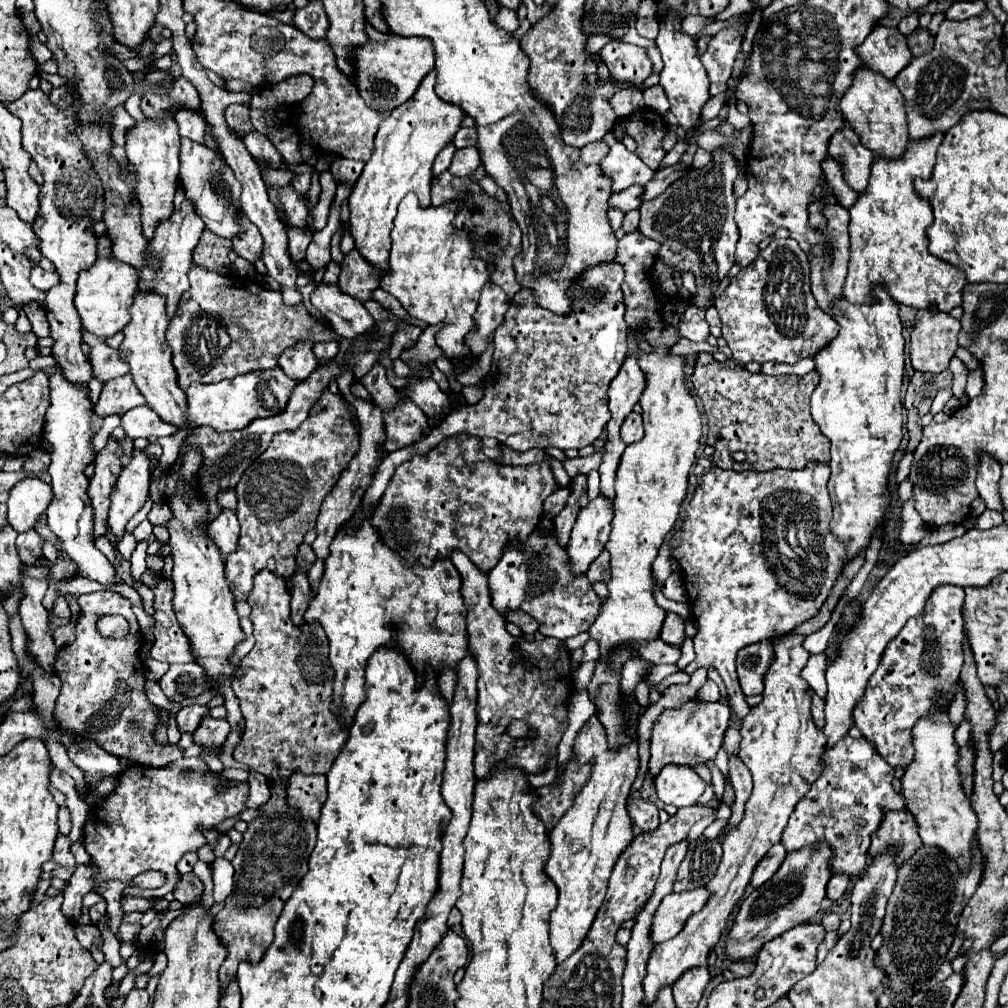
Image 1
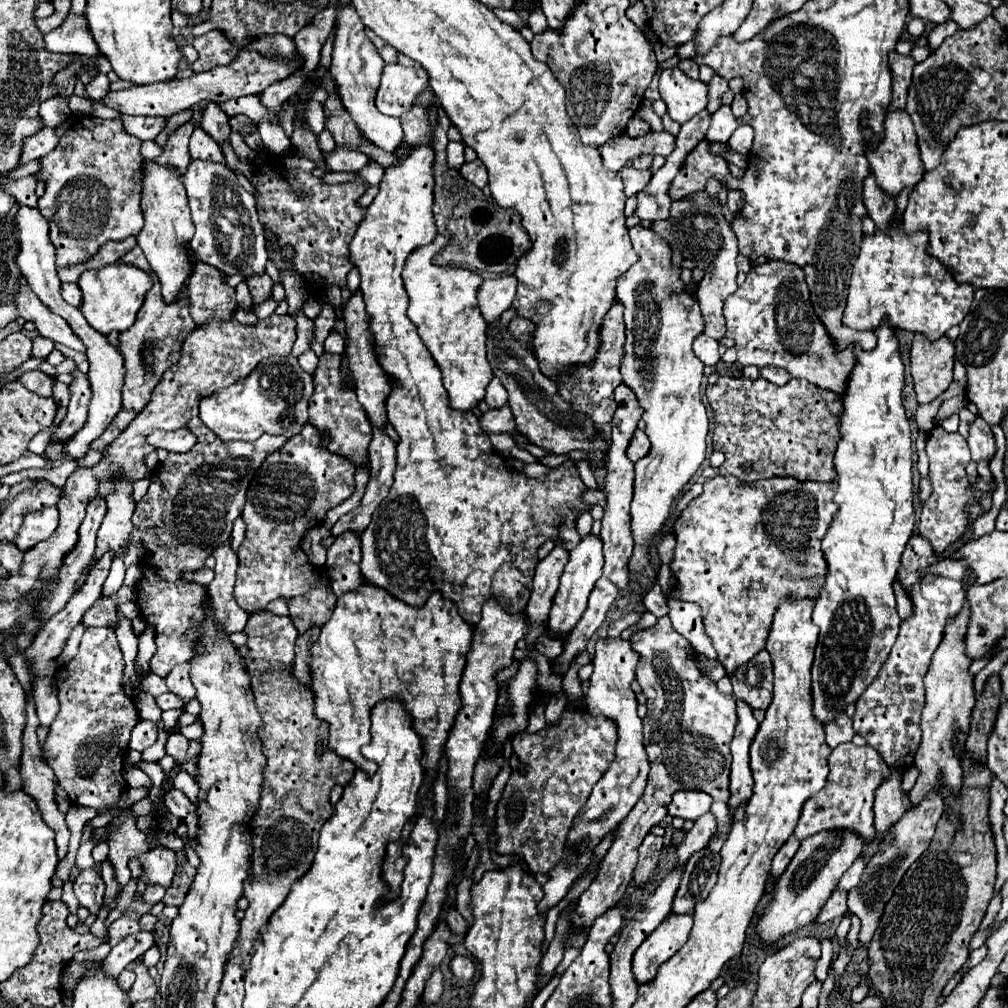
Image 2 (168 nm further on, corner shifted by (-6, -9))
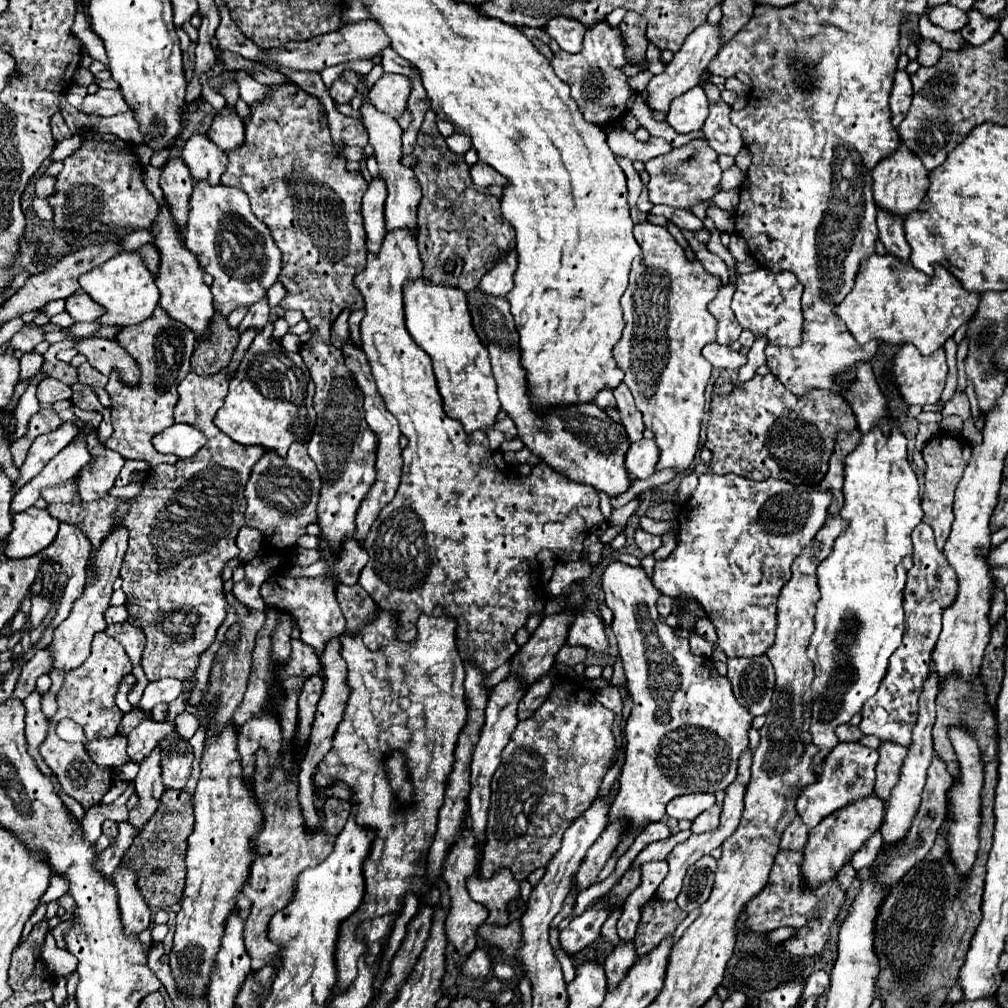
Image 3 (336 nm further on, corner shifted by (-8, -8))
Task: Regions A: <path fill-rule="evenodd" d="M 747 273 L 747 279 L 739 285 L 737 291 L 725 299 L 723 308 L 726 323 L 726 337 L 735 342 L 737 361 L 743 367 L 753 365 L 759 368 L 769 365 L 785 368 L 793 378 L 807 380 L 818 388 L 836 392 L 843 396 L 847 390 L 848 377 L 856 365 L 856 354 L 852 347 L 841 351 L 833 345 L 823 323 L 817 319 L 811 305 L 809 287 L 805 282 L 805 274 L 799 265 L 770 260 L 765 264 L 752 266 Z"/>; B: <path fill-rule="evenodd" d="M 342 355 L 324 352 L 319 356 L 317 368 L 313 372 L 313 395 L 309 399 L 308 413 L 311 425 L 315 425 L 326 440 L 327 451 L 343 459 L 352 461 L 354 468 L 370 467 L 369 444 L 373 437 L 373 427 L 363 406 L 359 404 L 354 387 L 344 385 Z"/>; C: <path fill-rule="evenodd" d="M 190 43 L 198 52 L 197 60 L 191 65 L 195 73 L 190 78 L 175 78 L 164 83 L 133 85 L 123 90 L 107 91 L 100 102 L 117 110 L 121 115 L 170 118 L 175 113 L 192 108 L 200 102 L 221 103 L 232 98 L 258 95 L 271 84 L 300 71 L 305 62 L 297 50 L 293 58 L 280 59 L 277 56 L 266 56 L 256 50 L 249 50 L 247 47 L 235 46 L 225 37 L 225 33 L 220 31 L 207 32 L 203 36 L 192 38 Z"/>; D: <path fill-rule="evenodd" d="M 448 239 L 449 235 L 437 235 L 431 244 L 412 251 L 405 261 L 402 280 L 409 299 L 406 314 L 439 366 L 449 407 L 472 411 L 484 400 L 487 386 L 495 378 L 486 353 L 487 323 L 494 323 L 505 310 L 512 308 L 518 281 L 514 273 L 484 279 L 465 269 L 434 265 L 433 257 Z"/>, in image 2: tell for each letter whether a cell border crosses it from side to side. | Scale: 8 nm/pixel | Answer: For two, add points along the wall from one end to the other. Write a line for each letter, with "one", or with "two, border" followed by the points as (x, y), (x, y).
A: one
B: one
C: two, border (243, 48), (229, 63), (215, 65), (209, 70), (195, 73)
D: two, border (483, 278), (478, 286), (476, 298), (480, 314), (486, 323)

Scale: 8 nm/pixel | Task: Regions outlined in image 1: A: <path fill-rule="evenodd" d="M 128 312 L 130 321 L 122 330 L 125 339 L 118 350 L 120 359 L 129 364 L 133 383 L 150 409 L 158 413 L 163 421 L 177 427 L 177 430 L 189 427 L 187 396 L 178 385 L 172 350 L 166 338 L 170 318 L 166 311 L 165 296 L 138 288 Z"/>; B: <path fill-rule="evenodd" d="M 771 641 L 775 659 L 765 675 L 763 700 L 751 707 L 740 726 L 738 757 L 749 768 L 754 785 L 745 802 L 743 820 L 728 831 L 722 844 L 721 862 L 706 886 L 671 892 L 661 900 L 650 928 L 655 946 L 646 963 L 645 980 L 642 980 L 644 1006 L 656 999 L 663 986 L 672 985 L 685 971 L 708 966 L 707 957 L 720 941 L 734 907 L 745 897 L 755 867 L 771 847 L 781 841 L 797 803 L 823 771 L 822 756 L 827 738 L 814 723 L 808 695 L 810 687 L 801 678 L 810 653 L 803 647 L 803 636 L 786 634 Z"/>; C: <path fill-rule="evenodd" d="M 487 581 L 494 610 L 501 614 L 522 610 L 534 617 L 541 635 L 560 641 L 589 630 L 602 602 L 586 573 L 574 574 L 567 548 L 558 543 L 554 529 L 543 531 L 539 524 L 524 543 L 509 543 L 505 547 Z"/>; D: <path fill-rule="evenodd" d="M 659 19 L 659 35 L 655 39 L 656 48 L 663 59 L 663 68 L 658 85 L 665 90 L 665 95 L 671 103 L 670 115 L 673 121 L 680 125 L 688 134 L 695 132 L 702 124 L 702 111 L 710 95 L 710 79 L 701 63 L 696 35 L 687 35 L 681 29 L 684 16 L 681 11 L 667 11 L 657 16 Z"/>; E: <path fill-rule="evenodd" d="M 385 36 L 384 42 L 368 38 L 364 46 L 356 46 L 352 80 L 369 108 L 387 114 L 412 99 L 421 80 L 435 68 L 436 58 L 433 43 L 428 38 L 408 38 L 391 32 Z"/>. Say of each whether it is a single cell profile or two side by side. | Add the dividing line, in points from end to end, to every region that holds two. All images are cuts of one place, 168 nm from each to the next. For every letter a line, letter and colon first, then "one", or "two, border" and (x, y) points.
A: one
B: two, border (707, 886), (712, 895), (704, 905), (684, 923), (679, 932), (655, 945)
C: one
D: one
E: one

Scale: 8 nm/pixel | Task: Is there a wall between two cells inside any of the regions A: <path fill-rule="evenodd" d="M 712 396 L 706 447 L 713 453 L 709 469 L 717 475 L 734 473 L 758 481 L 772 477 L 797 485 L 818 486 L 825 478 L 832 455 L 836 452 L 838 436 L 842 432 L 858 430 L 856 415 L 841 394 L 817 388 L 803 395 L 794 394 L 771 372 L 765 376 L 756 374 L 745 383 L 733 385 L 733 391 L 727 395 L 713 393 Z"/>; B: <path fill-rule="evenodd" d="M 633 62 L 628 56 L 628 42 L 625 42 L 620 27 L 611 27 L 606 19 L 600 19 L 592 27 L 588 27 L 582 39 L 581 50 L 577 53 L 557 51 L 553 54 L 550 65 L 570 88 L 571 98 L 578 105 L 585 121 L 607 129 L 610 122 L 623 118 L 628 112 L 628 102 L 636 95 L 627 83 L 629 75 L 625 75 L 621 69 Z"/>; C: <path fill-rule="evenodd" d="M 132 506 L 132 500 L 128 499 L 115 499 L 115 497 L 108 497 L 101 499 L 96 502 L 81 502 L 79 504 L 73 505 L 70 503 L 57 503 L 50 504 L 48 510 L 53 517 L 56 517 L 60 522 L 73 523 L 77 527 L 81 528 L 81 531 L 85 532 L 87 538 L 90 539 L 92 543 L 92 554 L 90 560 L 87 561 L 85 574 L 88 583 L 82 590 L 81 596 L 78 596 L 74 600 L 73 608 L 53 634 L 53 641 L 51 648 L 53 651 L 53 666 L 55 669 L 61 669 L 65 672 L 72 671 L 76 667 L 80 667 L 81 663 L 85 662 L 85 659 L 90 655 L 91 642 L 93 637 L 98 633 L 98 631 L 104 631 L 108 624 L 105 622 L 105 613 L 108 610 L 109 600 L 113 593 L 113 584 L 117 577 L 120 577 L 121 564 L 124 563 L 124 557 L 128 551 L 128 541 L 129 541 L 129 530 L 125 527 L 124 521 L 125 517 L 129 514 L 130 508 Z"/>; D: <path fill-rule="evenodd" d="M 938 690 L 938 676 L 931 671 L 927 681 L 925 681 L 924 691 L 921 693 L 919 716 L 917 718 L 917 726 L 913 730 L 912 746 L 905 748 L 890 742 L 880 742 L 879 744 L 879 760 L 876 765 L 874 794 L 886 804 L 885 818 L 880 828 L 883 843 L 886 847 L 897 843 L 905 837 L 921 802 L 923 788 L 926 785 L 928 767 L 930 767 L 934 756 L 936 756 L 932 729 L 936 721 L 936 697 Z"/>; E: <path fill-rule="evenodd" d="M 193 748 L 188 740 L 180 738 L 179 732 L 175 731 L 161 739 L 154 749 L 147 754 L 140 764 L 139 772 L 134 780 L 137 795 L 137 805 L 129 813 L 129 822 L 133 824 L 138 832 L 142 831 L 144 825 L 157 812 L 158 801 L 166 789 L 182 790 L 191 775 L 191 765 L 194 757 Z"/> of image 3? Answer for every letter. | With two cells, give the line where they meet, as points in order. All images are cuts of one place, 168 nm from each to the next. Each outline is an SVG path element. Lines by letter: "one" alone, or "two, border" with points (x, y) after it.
A: one
B: one
C: two, border (118, 499), (112, 515), (115, 525), (93, 549)
D: two, border (908, 748), (900, 767), (900, 776), (891, 791), (887, 804)
E: two, border (160, 743), (161, 777), (162, 783), (166, 788)

